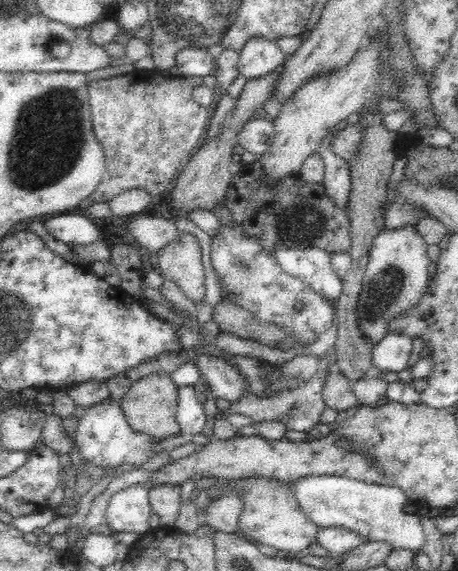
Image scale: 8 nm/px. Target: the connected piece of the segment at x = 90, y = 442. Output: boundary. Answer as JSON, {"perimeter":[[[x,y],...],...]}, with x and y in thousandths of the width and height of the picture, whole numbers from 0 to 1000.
{"perimeter":[[[240,695],[197,711],[170,737],[162,765],[164,781],[170,783],[186,811],[223,820],[253,820],[269,813],[284,813],[303,821],[317,807],[343,795],[338,781],[356,771],[365,771],[365,765],[330,769],[321,758],[308,758],[299,751],[286,750],[273,732],[273,723],[264,720],[260,702]]]}

